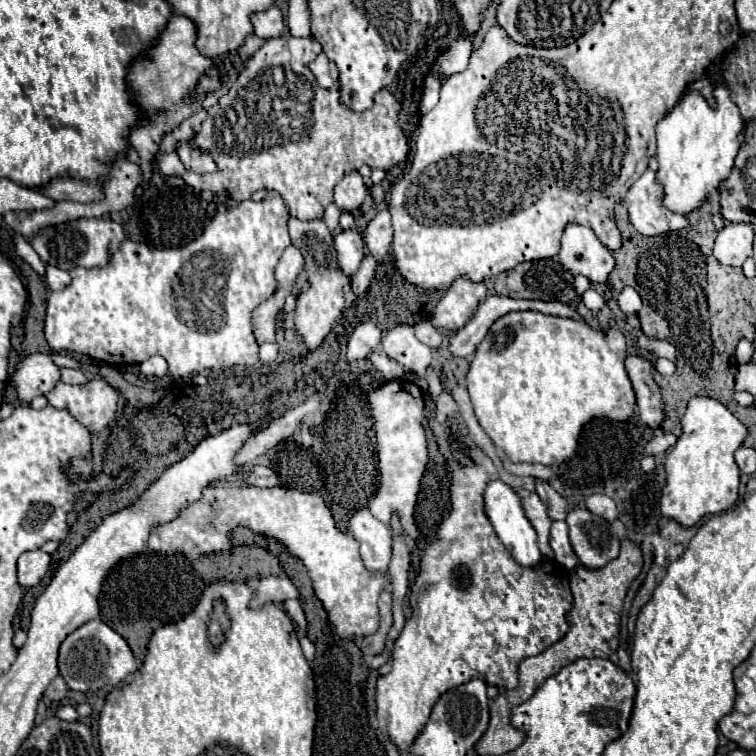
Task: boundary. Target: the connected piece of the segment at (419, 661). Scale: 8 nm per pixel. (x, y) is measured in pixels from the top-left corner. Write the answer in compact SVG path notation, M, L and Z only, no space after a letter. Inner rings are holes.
M451 427L449 429L449 445L451 445L451 451L453 453L465 453L465 457L473 463L473 465L463 465L455 459L449 459L447 461L447 467L451 469L451 487L449 487L449 493L451 493L451 511L447 513L447 517L441 521L437 533L435 533L435 539L431 543L427 543L423 549L421 549L421 561L419 561L419 571L417 571L417 577L415 581L411 583L409 587L409 603L411 603L411 617L405 621L405 627L401 631L401 635L395 639L395 645L393 645L393 663L391 663L391 671L387 675L381 675L379 681L377 681L377 719L379 719L379 733L385 733L401 751L407 751L409 745L413 743L413 739L419 735L419 731L423 729L423 725L427 723L429 719L429 713L431 713L431 707L435 705L435 701L439 699L441 693L449 691L451 687L457 687L457 685L463 685L471 679L481 679L485 681L487 685L495 685L495 687L503 687L503 689L513 689L517 687L517 667L519 663L525 659L525 657L533 657L533 655L539 655L541 651L545 651L549 645L557 643L567 631L569 631L569 611L573 609L573 595L569 591L569 571L565 567L561 567L555 559L543 559L537 567L521 567L513 557L511 553L505 549L505 545L497 539L495 531L493 531L493 525L489 523L489 517L485 515L485 507L483 507L483 493L485 493L485 487L489 481L493 479L499 479L499 473L497 473L497 467L495 463L469 439L469 437L463 437L457 427ZM457 573L465 573L467 581L459 581L463 575L457 575Z

